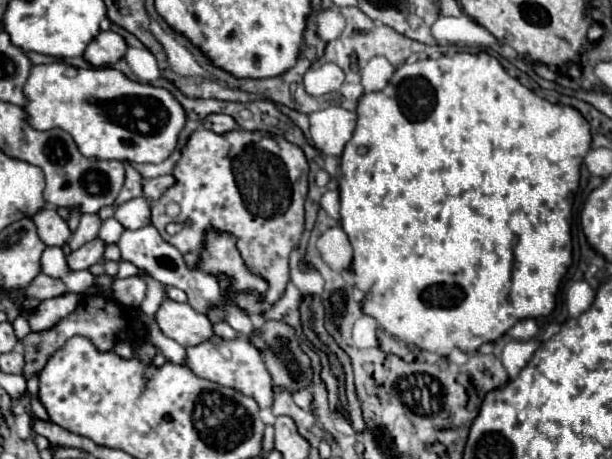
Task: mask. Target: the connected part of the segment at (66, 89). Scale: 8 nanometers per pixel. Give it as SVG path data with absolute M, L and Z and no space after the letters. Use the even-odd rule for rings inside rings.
M64 62L30 68L24 84L26 122L36 130L60 128L72 134L84 156L120 162L162 162L174 148L186 116L164 88L128 80L114 68L74 68ZM132 108L132 128L130 126Z

